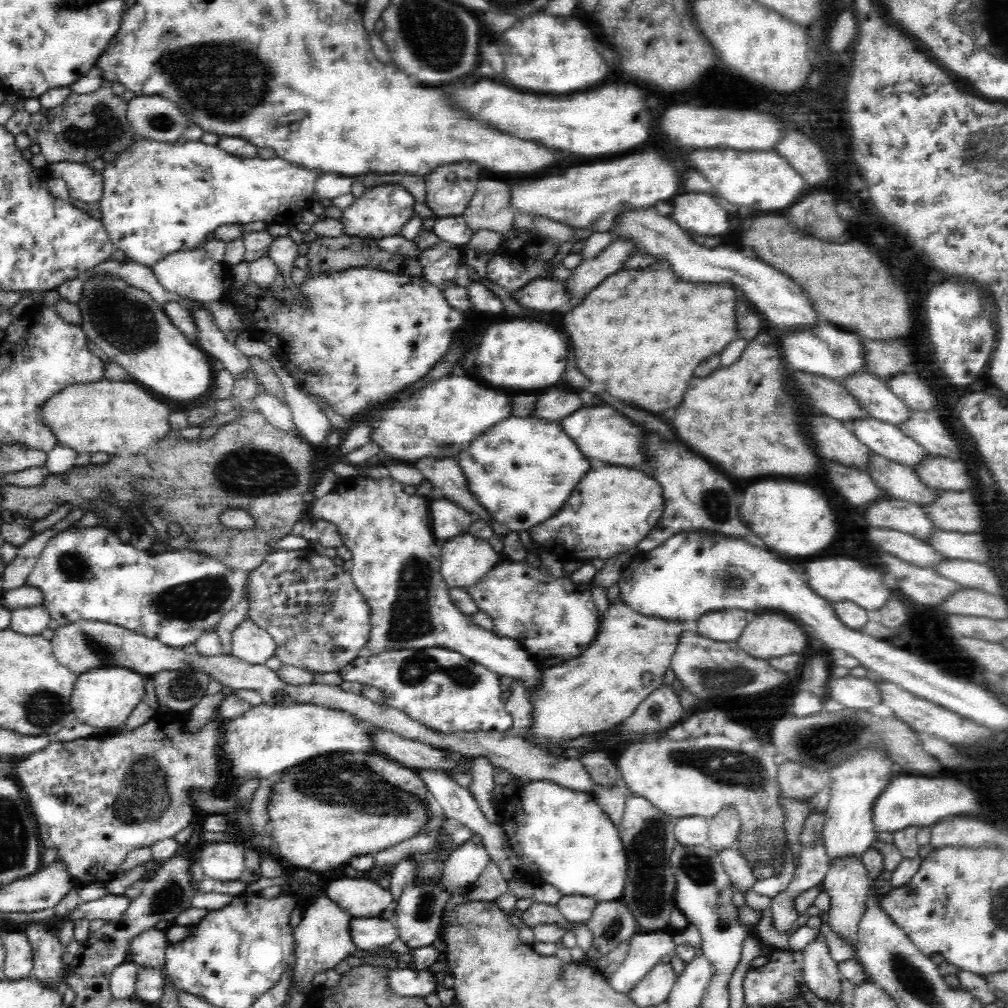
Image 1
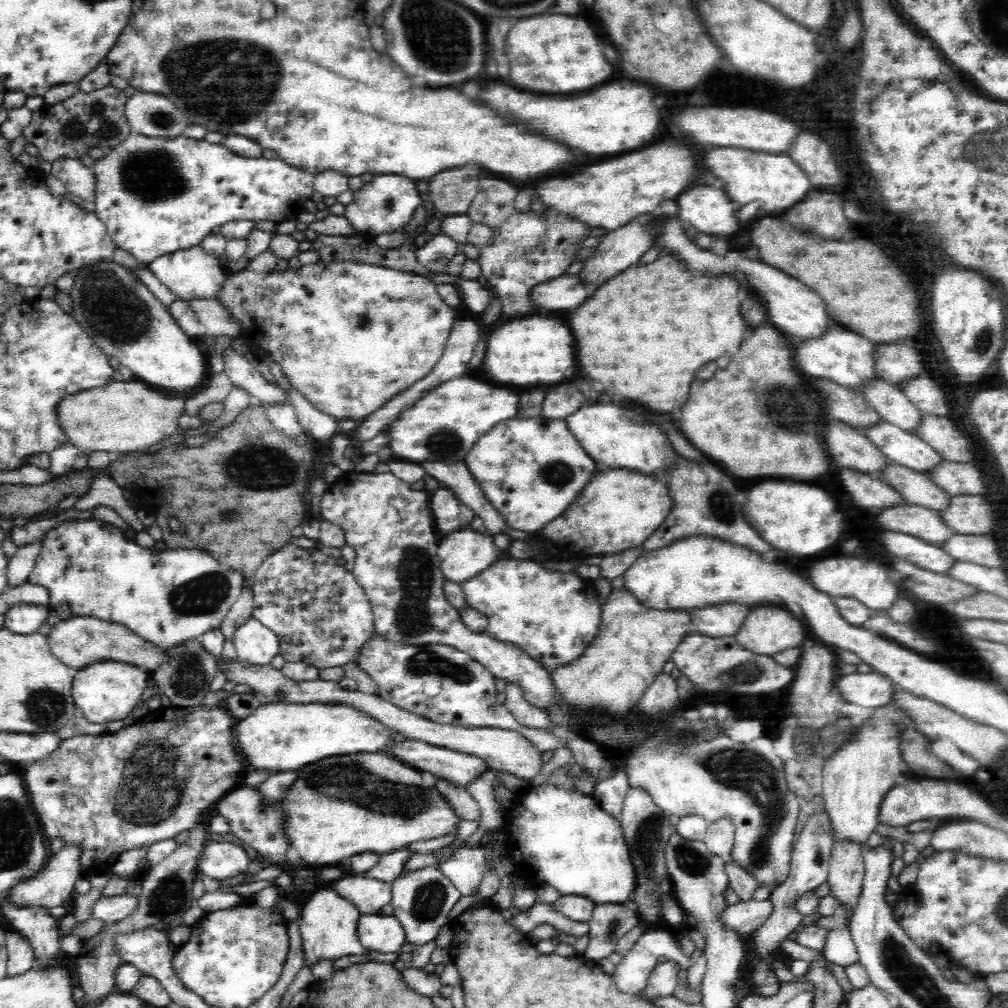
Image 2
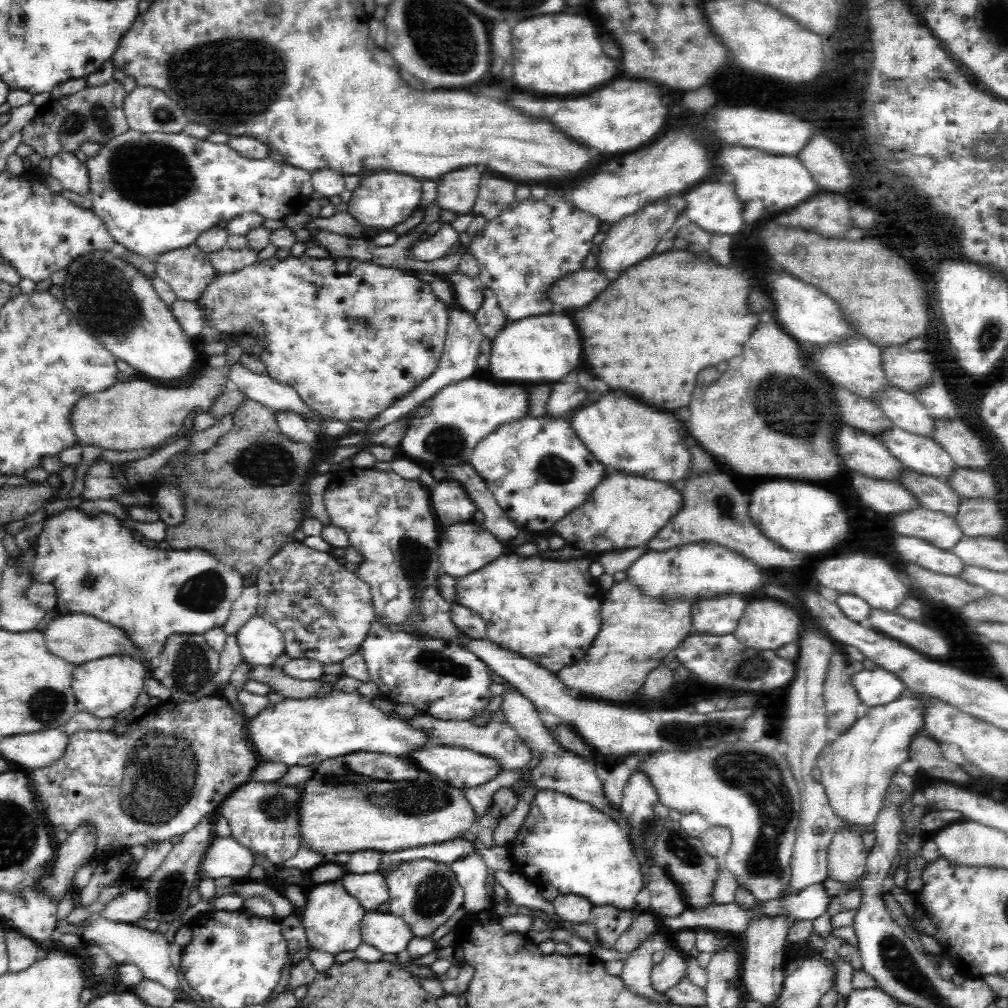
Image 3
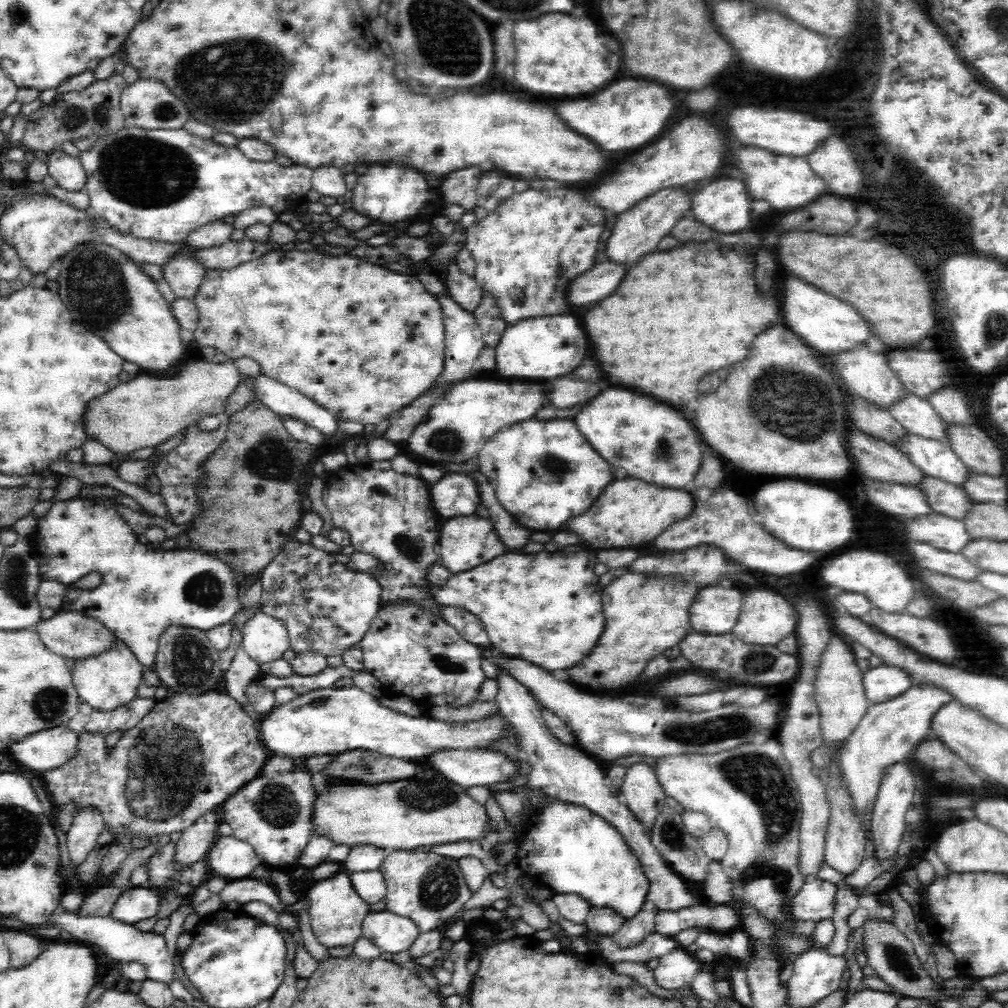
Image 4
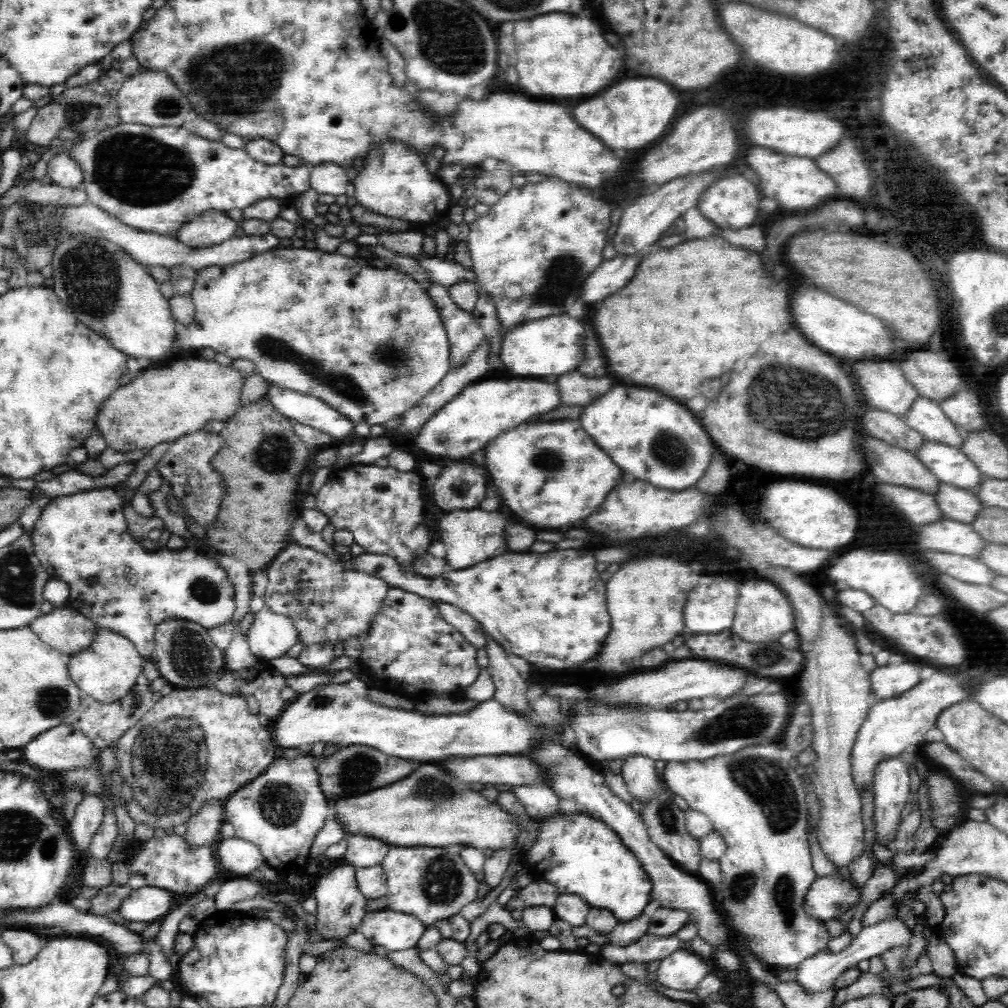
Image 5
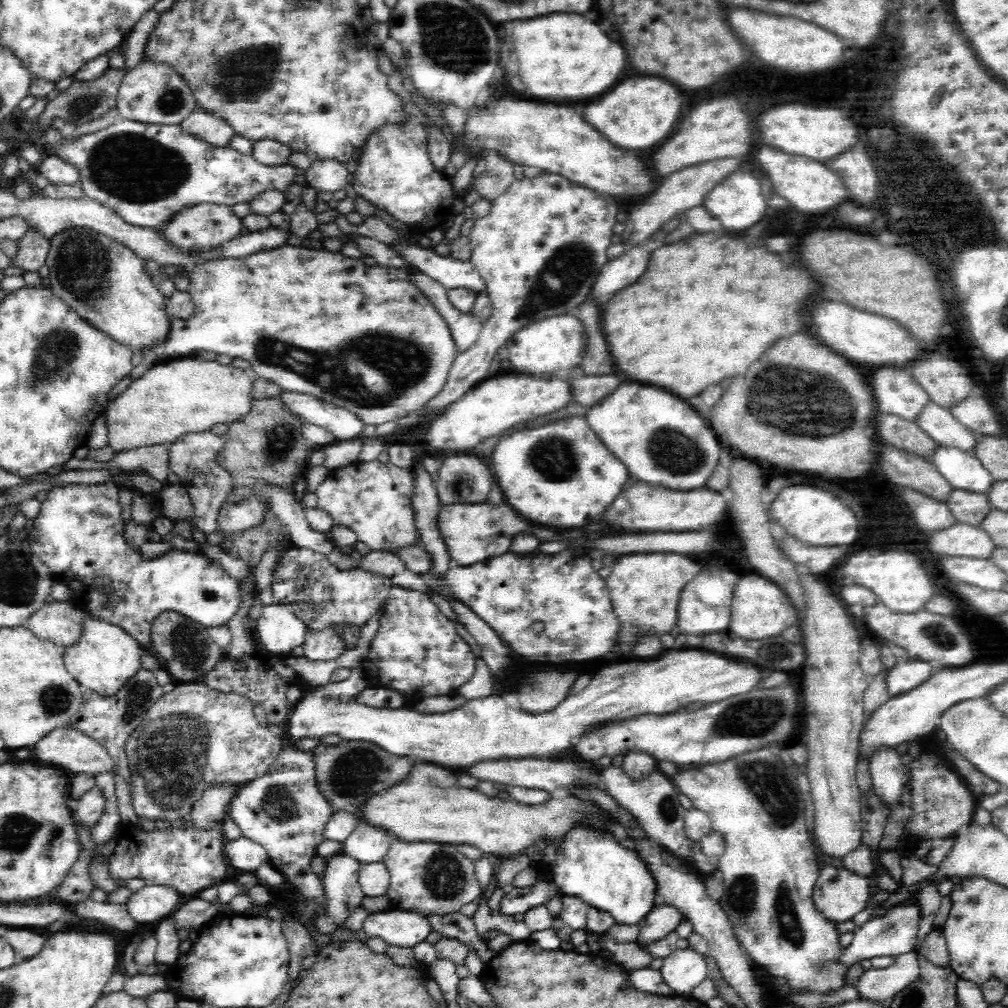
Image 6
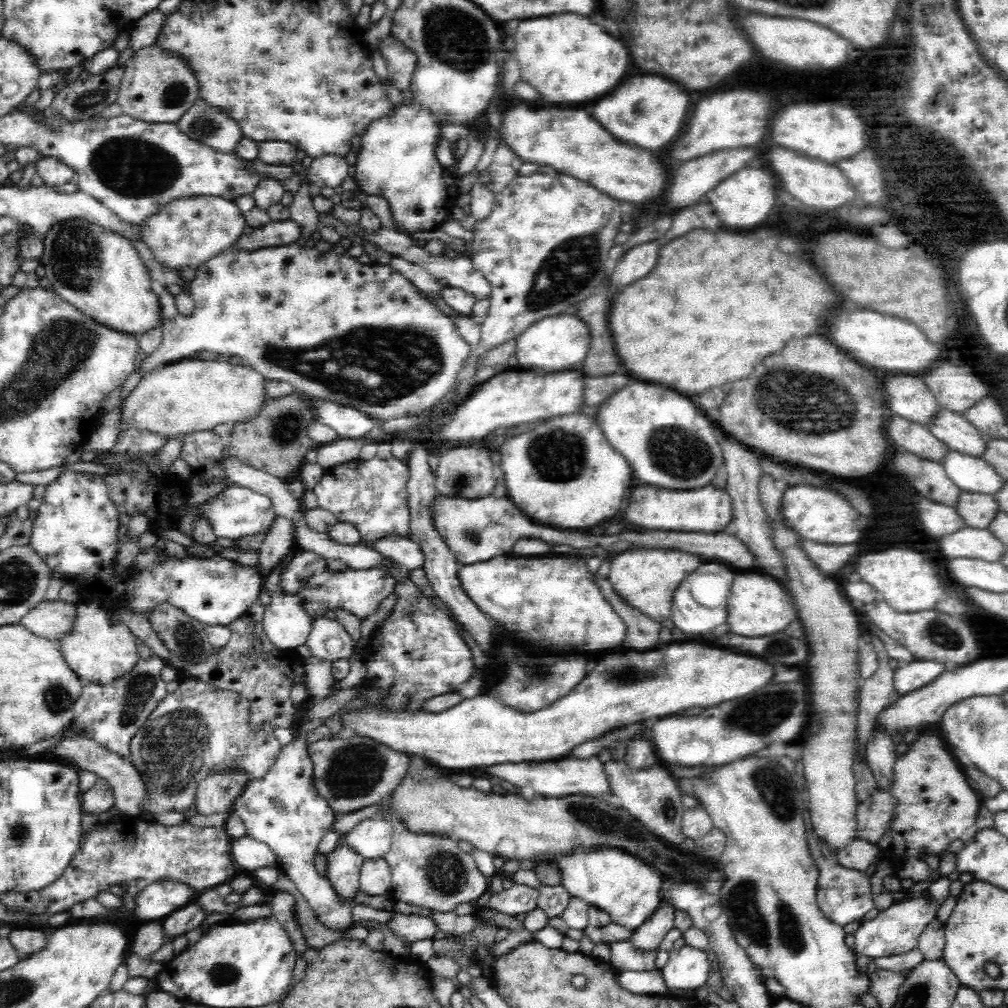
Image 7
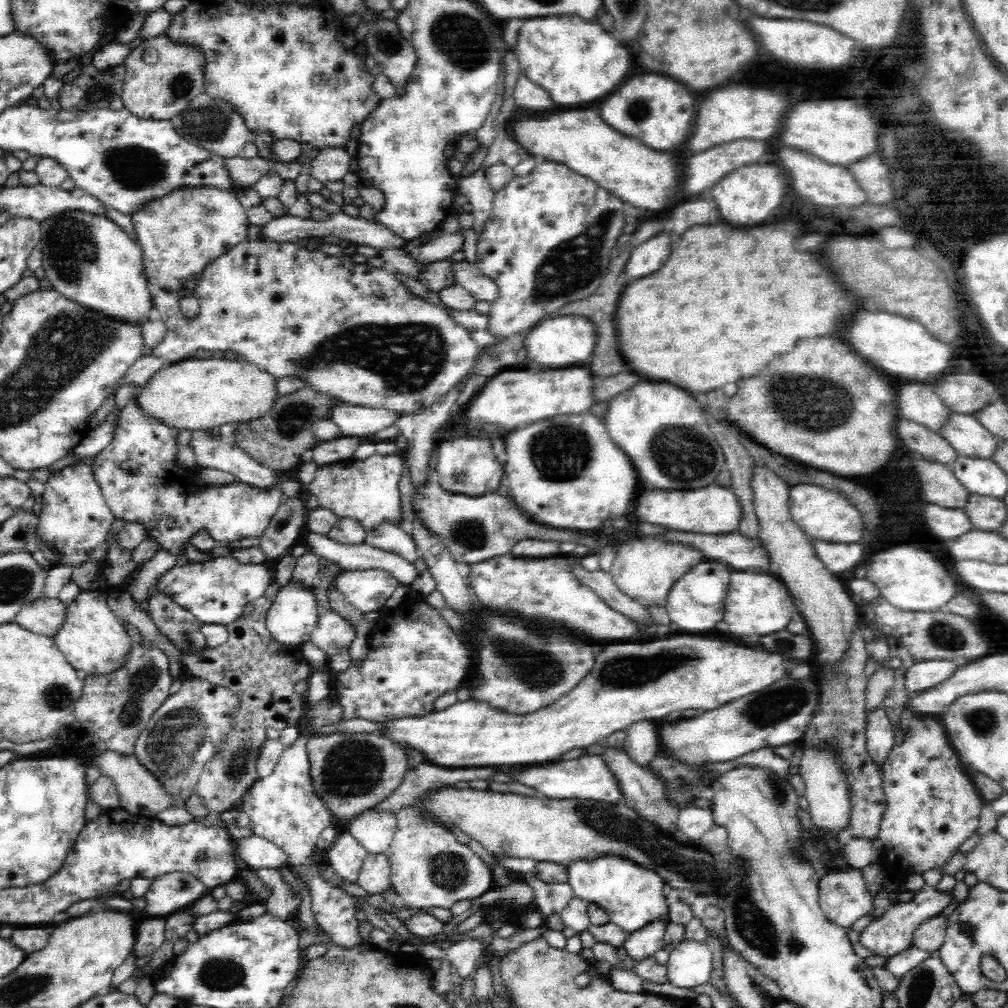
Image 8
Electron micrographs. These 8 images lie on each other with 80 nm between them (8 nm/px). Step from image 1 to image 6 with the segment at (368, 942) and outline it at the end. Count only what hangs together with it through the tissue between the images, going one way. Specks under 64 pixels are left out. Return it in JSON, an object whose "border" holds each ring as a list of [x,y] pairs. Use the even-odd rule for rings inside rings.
{"border":[[[398,908],[369,913],[362,922],[366,940],[379,936],[388,946],[414,948],[431,931],[429,920]]]}

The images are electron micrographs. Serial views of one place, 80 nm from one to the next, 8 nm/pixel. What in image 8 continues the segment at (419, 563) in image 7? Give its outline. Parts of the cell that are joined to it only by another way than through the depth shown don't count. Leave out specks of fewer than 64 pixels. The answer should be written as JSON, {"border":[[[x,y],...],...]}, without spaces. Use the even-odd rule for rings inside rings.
{"border":[[[390,523],[378,525],[365,536],[364,542],[400,559],[404,558],[406,563],[413,566],[420,558],[415,540],[407,527],[398,527]]]}

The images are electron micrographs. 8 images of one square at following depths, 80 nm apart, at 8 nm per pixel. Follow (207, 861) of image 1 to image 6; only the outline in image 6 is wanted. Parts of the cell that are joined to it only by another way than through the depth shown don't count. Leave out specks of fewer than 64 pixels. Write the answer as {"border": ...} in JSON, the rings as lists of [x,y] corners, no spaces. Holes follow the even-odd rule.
{"border":[[[244,836],[235,840],[225,840],[224,853],[226,864],[229,865],[233,875],[255,872],[262,864],[269,862],[264,847]]]}

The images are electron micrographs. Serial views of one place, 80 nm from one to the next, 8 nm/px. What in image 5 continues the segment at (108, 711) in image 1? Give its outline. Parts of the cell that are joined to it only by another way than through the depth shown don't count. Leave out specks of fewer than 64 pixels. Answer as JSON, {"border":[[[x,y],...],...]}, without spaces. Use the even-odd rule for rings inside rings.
{"border":[[[99,628],[98,636],[95,636],[93,644],[85,651],[74,653],[67,657],[67,667],[70,678],[77,684],[82,696],[94,698],[99,704],[114,704],[114,701],[122,700],[123,696],[130,694],[137,678],[142,675],[142,657],[138,655],[132,641],[127,640],[121,634],[109,632]]]}

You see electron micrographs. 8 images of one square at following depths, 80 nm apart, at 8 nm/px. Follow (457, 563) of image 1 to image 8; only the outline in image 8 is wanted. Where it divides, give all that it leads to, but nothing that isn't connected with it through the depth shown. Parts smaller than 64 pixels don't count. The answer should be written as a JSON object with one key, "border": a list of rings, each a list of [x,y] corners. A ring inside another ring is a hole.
{"border":[[[436,482],[426,483],[426,488],[416,496],[414,508],[419,520],[430,532],[439,536],[447,551],[456,560],[467,565],[485,562],[508,554],[512,547],[524,539],[556,540],[578,544],[578,531],[544,528],[528,522],[510,496],[486,493],[482,496],[465,496],[462,493],[449,493]]]}

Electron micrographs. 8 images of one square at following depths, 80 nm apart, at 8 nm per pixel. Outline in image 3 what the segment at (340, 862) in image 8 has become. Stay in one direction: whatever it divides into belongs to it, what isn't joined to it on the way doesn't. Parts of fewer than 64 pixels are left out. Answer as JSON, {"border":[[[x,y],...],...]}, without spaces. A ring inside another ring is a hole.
{"border":[[[340,879],[316,886],[308,894],[303,911],[298,913],[304,925],[309,950],[324,951],[333,956],[340,952],[355,951],[362,943],[360,922],[365,913],[360,901],[344,891]]]}

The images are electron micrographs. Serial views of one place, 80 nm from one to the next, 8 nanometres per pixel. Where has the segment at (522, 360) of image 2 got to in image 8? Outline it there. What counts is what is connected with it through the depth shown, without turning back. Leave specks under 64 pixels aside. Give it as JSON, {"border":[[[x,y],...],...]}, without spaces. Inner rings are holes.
{"border":[[[560,315],[548,316],[528,329],[522,347],[526,351],[526,364],[542,364],[550,370],[558,370],[586,362],[588,356],[593,354],[594,344],[596,344],[596,328],[589,318]]]}

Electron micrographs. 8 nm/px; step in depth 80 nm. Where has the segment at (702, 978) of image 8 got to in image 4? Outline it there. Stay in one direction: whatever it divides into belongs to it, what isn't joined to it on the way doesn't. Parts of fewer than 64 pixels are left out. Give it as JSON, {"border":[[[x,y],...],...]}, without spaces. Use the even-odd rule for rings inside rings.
{"border":[[[674,949],[661,956],[658,966],[652,970],[653,978],[662,988],[678,990],[693,982],[701,965],[701,961],[694,957],[692,951]]]}

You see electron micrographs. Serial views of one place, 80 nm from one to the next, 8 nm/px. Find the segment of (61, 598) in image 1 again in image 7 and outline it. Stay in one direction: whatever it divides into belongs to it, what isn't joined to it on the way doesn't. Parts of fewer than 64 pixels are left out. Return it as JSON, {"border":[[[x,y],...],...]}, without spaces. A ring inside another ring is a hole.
{"border":[[[68,467],[68,469],[62,474],[56,481],[48,484],[46,487],[46,492],[44,497],[41,500],[41,505],[36,511],[36,515],[32,517],[33,526],[31,530],[30,542],[29,545],[34,549],[36,555],[41,558],[41,560],[50,568],[52,574],[60,573],[64,579],[64,583],[73,584],[75,588],[78,588],[80,594],[80,601],[76,602],[76,605],[82,604],[84,601],[97,600],[102,607],[106,608],[106,611],[110,612],[111,618],[114,621],[118,621],[119,624],[122,624],[124,621],[120,619],[120,616],[124,614],[124,611],[132,611],[133,614],[142,614],[145,618],[150,618],[151,612],[155,609],[156,606],[160,604],[172,604],[172,606],[184,611],[187,616],[198,620],[202,624],[207,626],[226,626],[229,627],[234,623],[234,620],[237,620],[259,597],[260,592],[264,589],[263,578],[259,574],[259,570],[255,567],[247,568],[234,568],[233,562],[230,560],[224,560],[220,556],[215,555],[210,558],[203,557],[193,557],[187,555],[186,557],[166,557],[164,561],[158,561],[155,564],[148,566],[145,570],[137,570],[134,565],[130,569],[125,569],[122,573],[116,571],[116,557],[118,557],[119,548],[122,544],[122,529],[120,528],[120,523],[118,520],[117,506],[109,499],[109,488],[105,480],[98,478],[96,471],[87,471],[82,473],[81,468]]]}

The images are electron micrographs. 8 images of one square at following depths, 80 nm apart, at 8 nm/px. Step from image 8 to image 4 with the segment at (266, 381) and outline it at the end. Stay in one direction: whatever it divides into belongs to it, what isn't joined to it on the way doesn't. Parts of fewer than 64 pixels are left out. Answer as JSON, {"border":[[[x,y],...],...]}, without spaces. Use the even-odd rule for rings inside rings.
{"border":[[[229,358],[219,364],[209,360],[190,362],[166,378],[155,374],[119,383],[104,395],[89,400],[84,416],[86,440],[94,439],[110,448],[117,460],[141,448],[157,447],[180,430],[194,426],[204,414],[223,413],[226,398],[240,380],[241,372],[235,360]]]}

